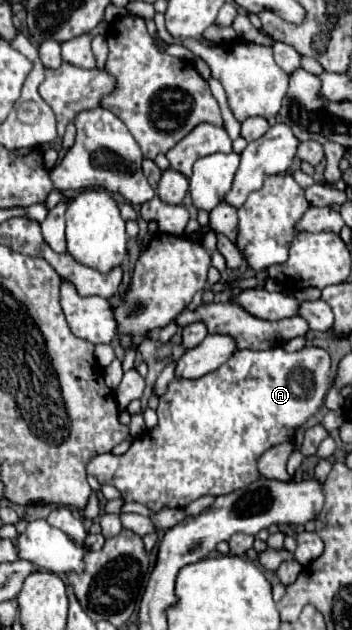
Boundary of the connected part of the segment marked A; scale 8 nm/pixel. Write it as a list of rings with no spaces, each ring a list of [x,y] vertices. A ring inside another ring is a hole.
[[[271,348],[271,350],[263,350],[263,352],[255,352],[255,350],[237,350],[233,352],[233,356],[221,366],[217,368],[213,374],[207,374],[205,378],[199,378],[199,380],[173,380],[167,394],[163,394],[159,398],[159,408],[157,408],[157,414],[159,414],[159,424],[157,428],[149,430],[143,438],[139,440],[133,440],[129,450],[123,454],[123,456],[113,456],[113,454],[101,454],[97,458],[93,458],[93,462],[89,462],[87,466],[87,472],[93,474],[99,484],[111,484],[115,488],[121,490],[125,502],[141,502],[153,510],[161,510],[161,508],[185,508],[189,502],[205,496],[205,494],[211,494],[211,496],[221,496],[221,494],[231,494],[239,488],[245,488],[249,486],[251,482],[255,482],[259,478],[259,472],[257,472],[257,458],[269,450],[271,446],[277,446],[281,442],[289,442],[297,428],[303,426],[323,404],[323,398],[329,390],[329,368],[331,368],[331,358],[329,354],[323,350],[323,348],[303,348],[299,352],[285,352],[283,348]]]

